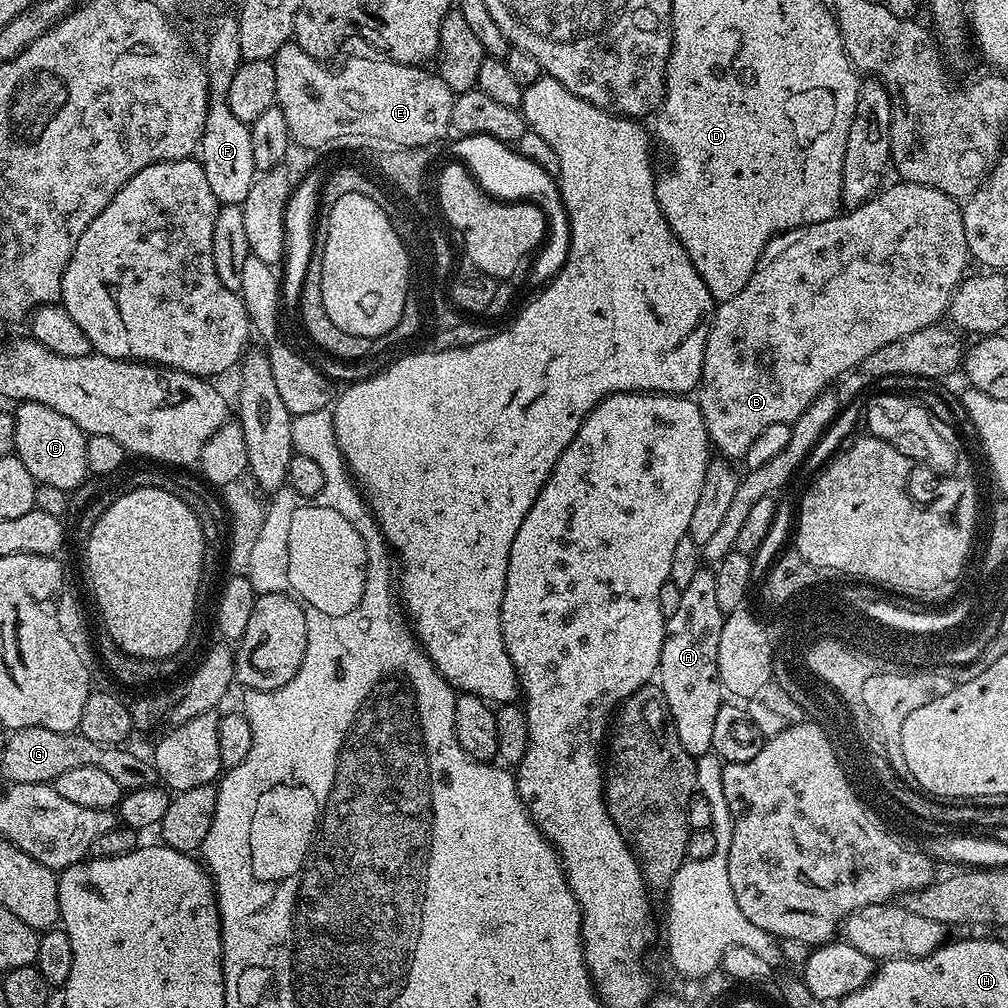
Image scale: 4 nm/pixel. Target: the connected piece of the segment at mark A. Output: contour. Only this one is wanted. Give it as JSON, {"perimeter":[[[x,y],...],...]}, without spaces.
{"perimeter":[[[712,570],[694,574],[694,579],[680,589],[680,593],[682,599],[678,610],[666,618],[664,625],[658,683],[662,694],[666,694],[666,702],[674,718],[674,730],[678,730],[678,742],[682,742],[682,746],[695,758],[712,749],[714,717],[722,703],[718,642],[722,638],[726,613],[718,610]]]}

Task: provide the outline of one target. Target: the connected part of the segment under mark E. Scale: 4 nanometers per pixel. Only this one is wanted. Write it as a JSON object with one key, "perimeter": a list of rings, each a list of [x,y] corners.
{"perimeter":[[[289,42],[287,44],[284,44],[282,46],[282,50],[278,50],[278,54],[272,57],[271,62],[274,66],[274,74],[276,75],[276,104],[282,110],[282,114],[286,114],[286,126],[288,127],[289,137],[291,137],[292,140],[294,140],[297,137],[300,137],[300,140],[303,140],[306,144],[317,144],[319,149],[323,149],[325,146],[328,146],[328,144],[335,145],[337,142],[340,142],[340,132],[360,132],[361,134],[370,134],[372,136],[373,141],[376,142],[387,142],[389,145],[396,145],[400,148],[416,147],[419,149],[423,149],[425,147],[424,144],[432,144],[435,142],[435,140],[442,139],[444,135],[449,135],[450,129],[452,127],[452,101],[454,99],[454,94],[446,86],[446,82],[442,82],[442,78],[439,76],[439,74],[437,74],[435,71],[427,72],[427,67],[424,66],[417,66],[414,64],[399,64],[397,60],[389,60],[387,58],[376,59],[380,60],[371,60],[371,58],[368,56],[363,56],[363,54],[357,54],[351,58],[345,59],[343,63],[341,63],[344,64],[341,66],[341,68],[332,68],[336,66],[329,66],[327,63],[316,60],[314,56],[306,54],[306,50],[302,50],[299,44],[295,42]]]}

